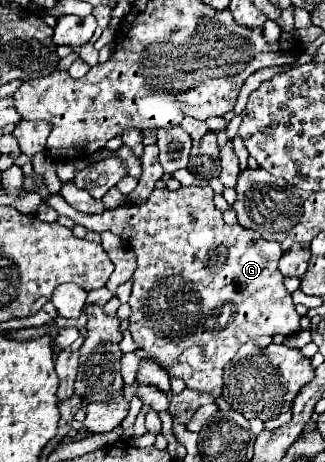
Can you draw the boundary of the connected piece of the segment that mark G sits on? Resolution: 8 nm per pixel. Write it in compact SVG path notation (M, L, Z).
M182 186L176 192L168 188L154 190L142 206L124 204L118 210L106 210L104 214L94 216L74 210L60 194L48 194L44 204L54 208L60 216L72 218L74 224L80 224L86 230L124 234L124 230L134 228L130 234L126 232L130 248L138 256L138 268L132 278L132 296L128 300L132 308L128 330L138 348L146 350L170 378L182 378L190 390L208 392L214 398L220 398L222 370L250 336L290 336L300 330L300 316L294 310L290 292L284 288L284 276L278 270L278 260L282 256L280 244L268 242L258 232L242 228L240 224L226 224L222 212L214 206L214 190L210 186Z

